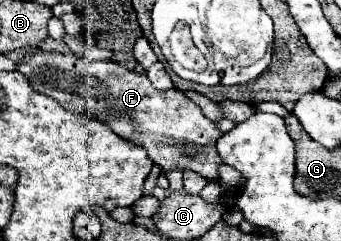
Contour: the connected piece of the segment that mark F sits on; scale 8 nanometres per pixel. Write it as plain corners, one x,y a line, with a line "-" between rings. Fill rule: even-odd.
43,49
27,51
25,57
19,61
17,71
27,77
27,81
31,83
31,87
37,93
53,97
67,111
73,111
73,113
87,111
93,117
97,117
101,123
109,125
119,137
143,145
147,149
147,153
151,155
151,161
155,165
159,165
163,171
191,169
191,171
203,175
207,181
219,183
219,169
217,167
223,165
223,161
219,159
215,145
223,133
219,131
219,125
209,121
201,113
201,109
191,99
187,99
187,95
183,91
179,91
179,89
159,91
151,85
151,81
147,79
145,73
129,71
115,61
105,61
105,59
95,61
89,57
79,57
75,53
51,53
51,51
43,51

